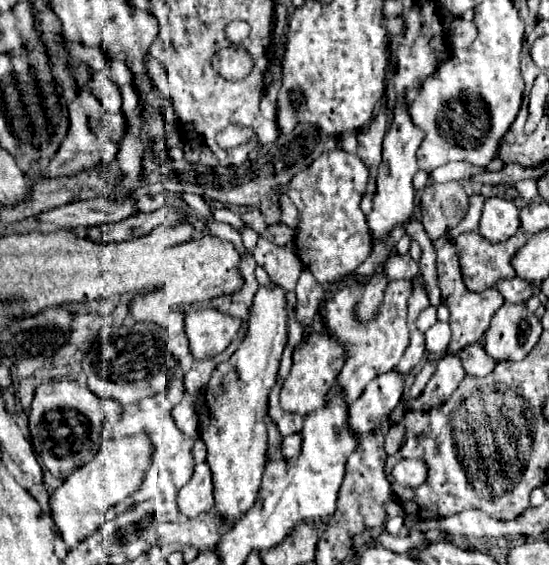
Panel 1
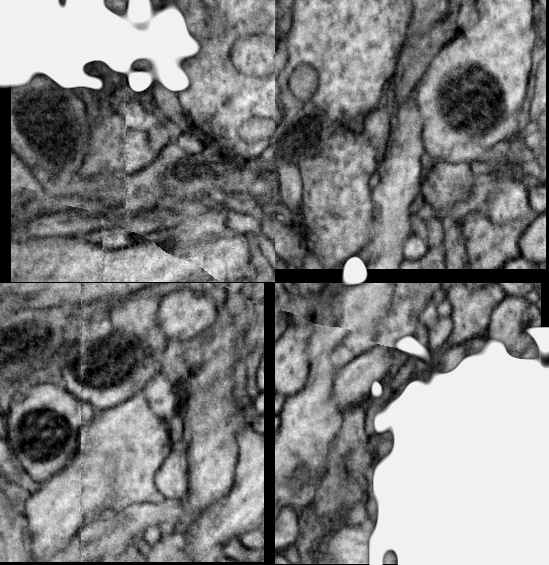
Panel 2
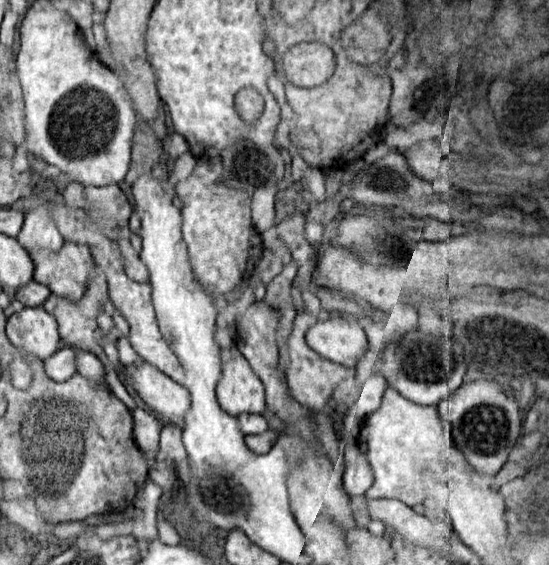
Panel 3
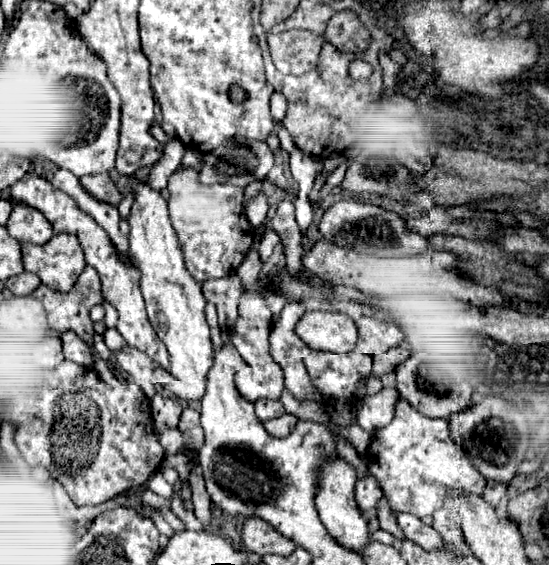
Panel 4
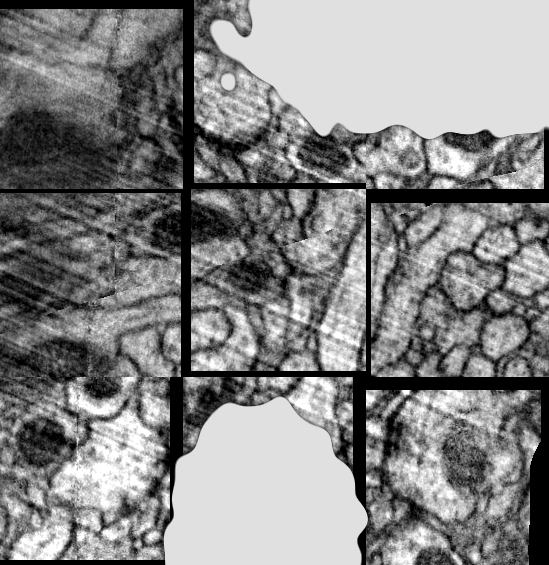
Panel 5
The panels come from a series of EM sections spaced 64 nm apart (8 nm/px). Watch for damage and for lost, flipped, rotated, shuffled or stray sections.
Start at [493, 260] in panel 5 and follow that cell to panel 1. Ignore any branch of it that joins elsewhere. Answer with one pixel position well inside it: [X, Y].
[500, 219]

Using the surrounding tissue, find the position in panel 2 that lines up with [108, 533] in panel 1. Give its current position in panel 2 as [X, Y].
[86, 536]

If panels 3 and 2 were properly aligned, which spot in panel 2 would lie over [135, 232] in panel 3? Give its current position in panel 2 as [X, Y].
[417, 210]

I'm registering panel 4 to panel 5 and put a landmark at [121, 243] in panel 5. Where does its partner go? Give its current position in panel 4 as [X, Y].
[423, 244]

